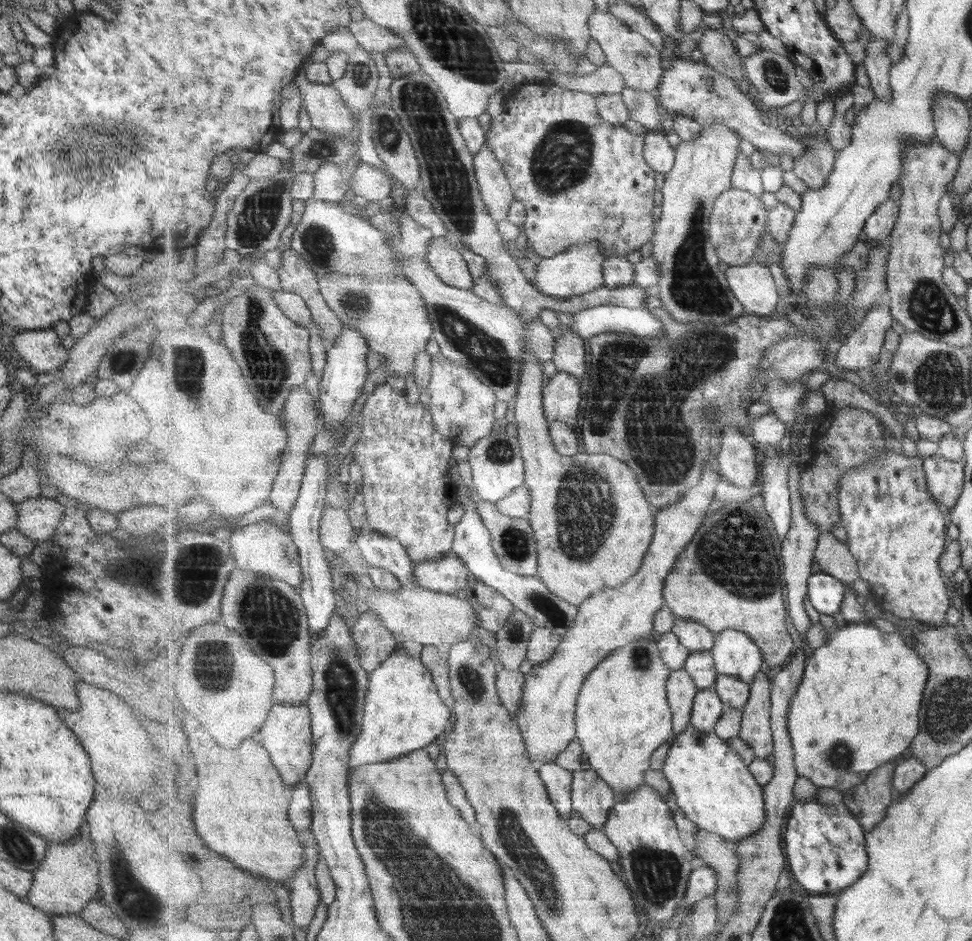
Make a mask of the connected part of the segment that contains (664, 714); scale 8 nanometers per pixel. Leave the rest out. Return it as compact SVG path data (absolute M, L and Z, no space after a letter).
M651 638L615 649L595 668L579 693L575 722L586 762L615 792L629 794L646 785L651 757L674 734L668 681L672 671Z

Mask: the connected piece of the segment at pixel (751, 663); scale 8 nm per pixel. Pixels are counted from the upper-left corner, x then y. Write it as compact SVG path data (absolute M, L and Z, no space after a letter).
M727 629L718 633L710 652L718 673L737 677L749 685L755 681L764 662L762 649L742 630Z

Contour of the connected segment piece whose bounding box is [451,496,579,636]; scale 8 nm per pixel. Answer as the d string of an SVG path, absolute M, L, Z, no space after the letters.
M461 498L460 505L465 507L465 516L456 525L456 535L452 552L460 557L466 564L467 572L478 581L487 584L491 588L498 590L506 596L516 608L527 613L537 627L545 627L554 630L559 636L569 632L575 626L579 609L574 604L559 598L551 589L539 578L539 576L523 576L519 573L507 570L499 560L498 553L495 552L493 536L490 529L483 522L483 517L478 512L478 505L472 499Z

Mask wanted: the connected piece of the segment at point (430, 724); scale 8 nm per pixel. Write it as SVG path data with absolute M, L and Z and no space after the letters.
M402 651L392 655L390 659L383 662L380 668L369 673L369 677L370 688L366 696L363 728L350 750L351 773L355 767L387 762L410 752L424 749L425 746L435 742L445 732L447 722L453 718L453 710L444 703L430 670L423 665L421 658L415 658L412 654L406 654Z

